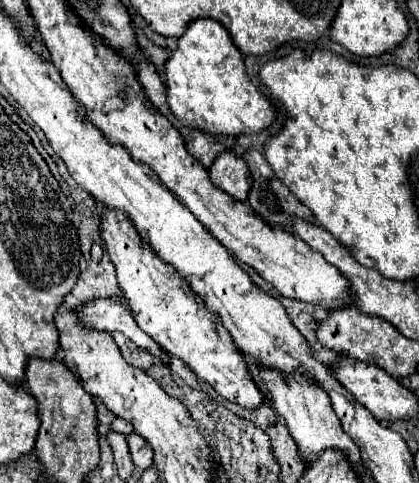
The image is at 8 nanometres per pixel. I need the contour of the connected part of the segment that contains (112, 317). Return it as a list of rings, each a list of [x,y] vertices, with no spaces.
[[[96,299],[96,301],[80,305],[78,311],[80,311],[80,319],[86,327],[94,327],[98,331],[108,331],[108,333],[120,331],[128,339],[132,339],[140,349],[150,351],[154,357],[158,357],[160,361],[170,365],[170,357],[162,351],[162,347],[150,335],[146,335],[138,327],[138,323],[134,321],[130,307],[126,303],[120,303],[114,299]]]

